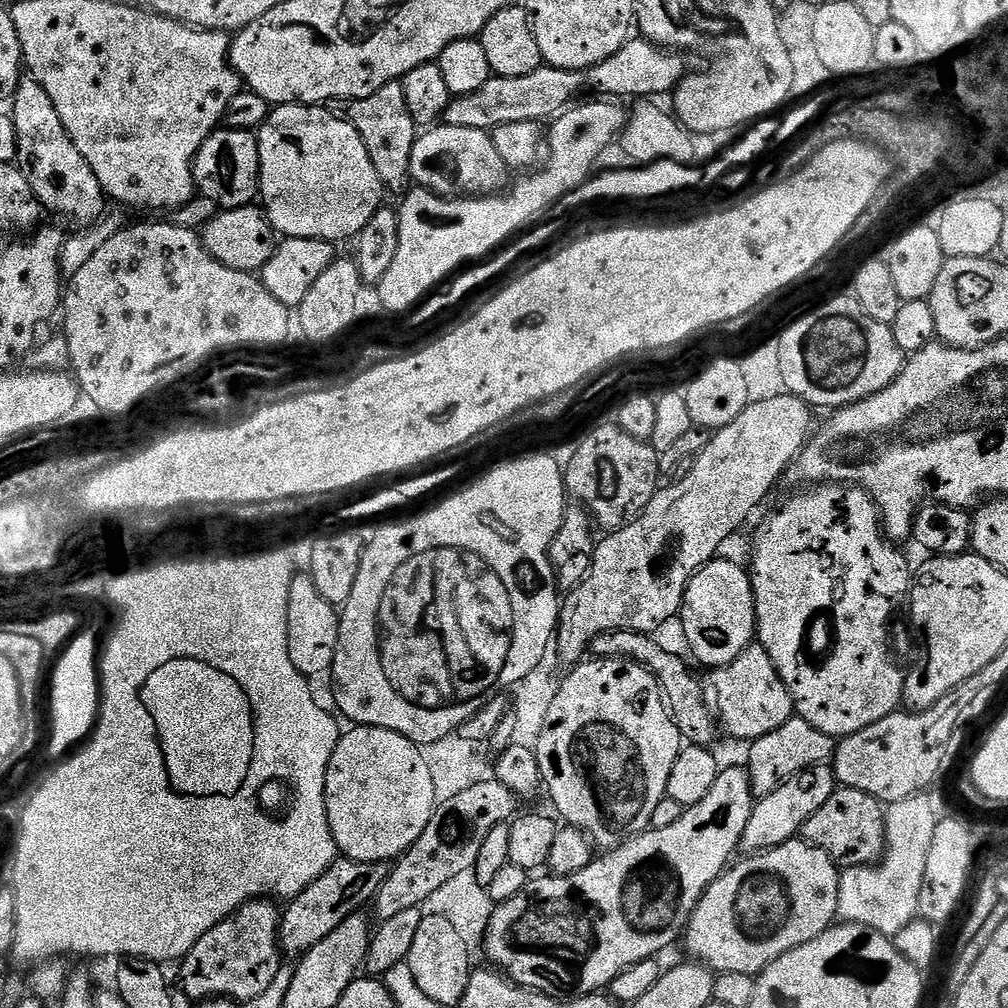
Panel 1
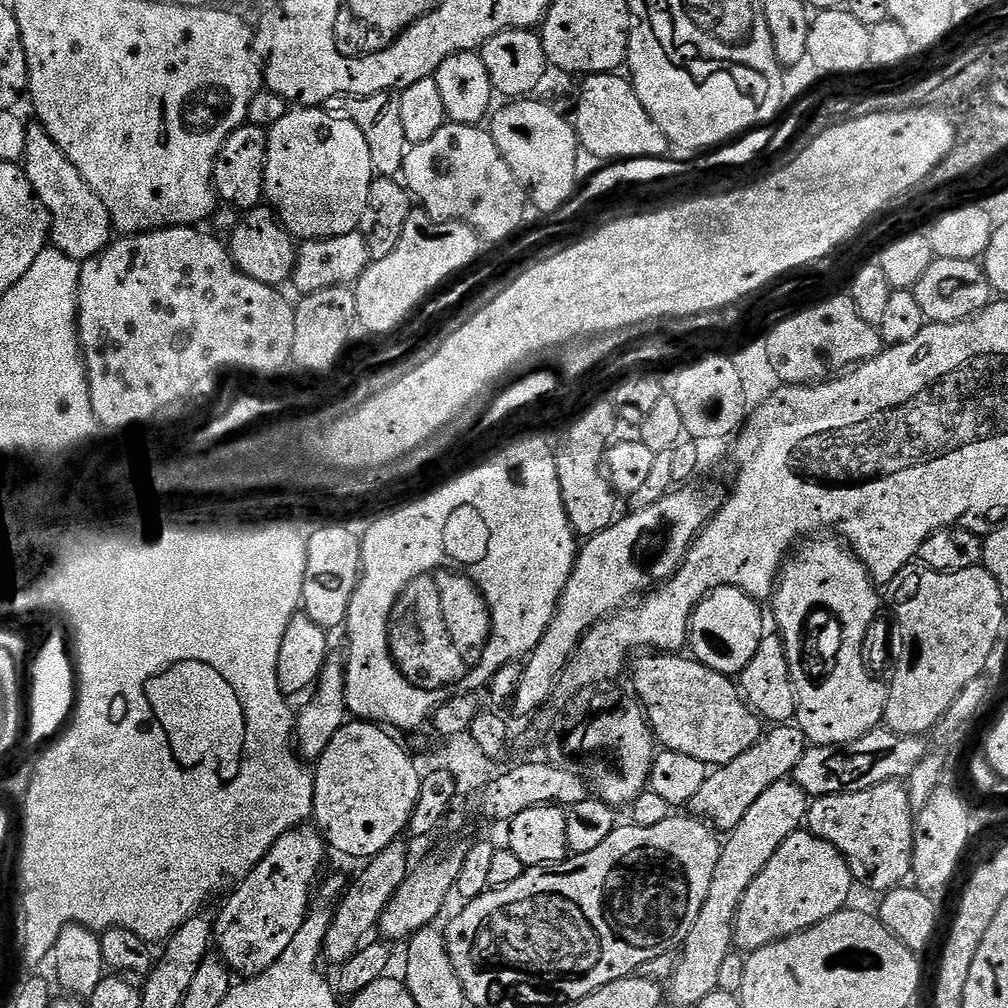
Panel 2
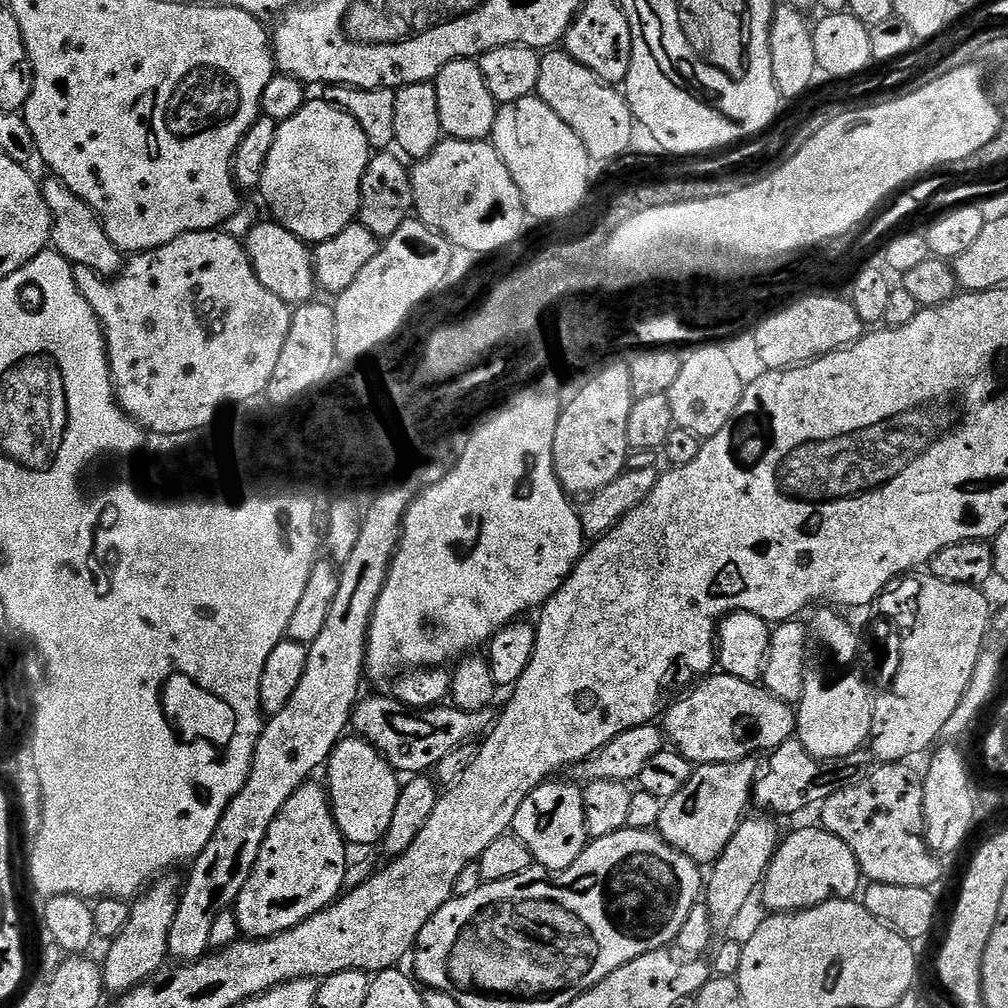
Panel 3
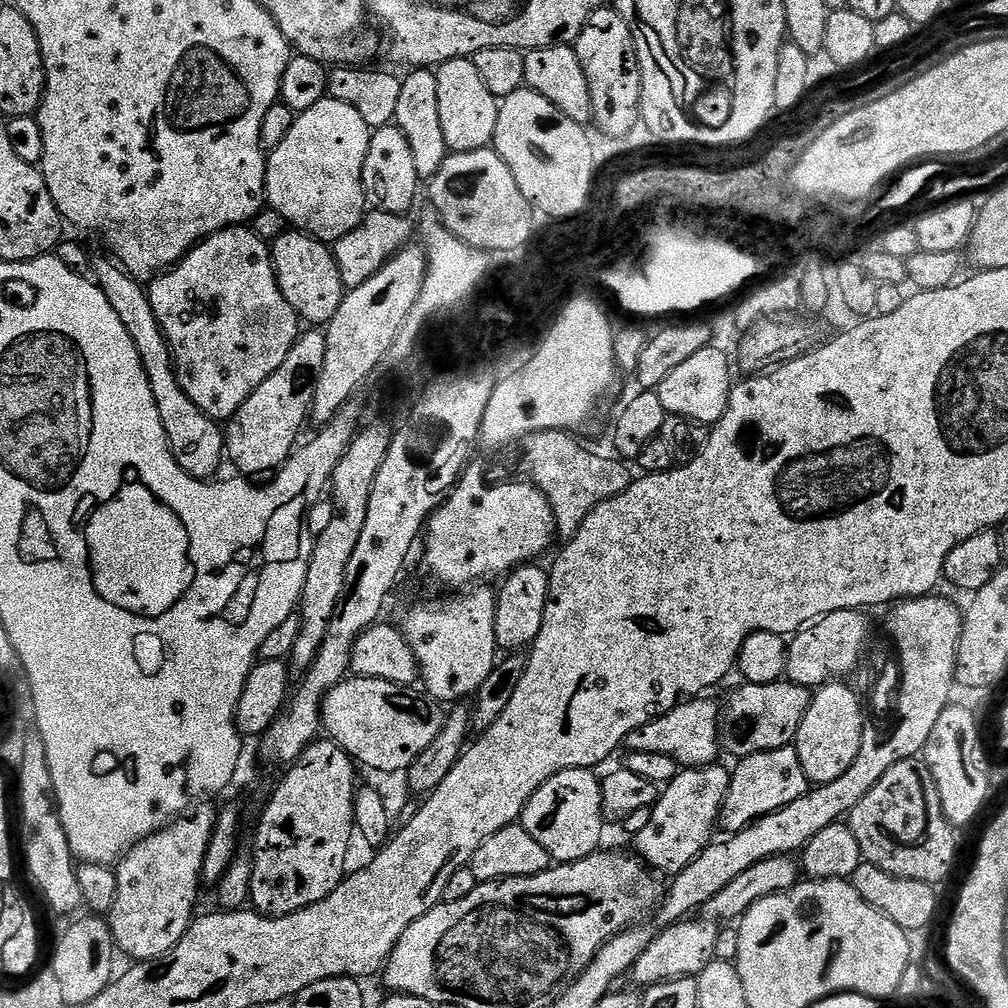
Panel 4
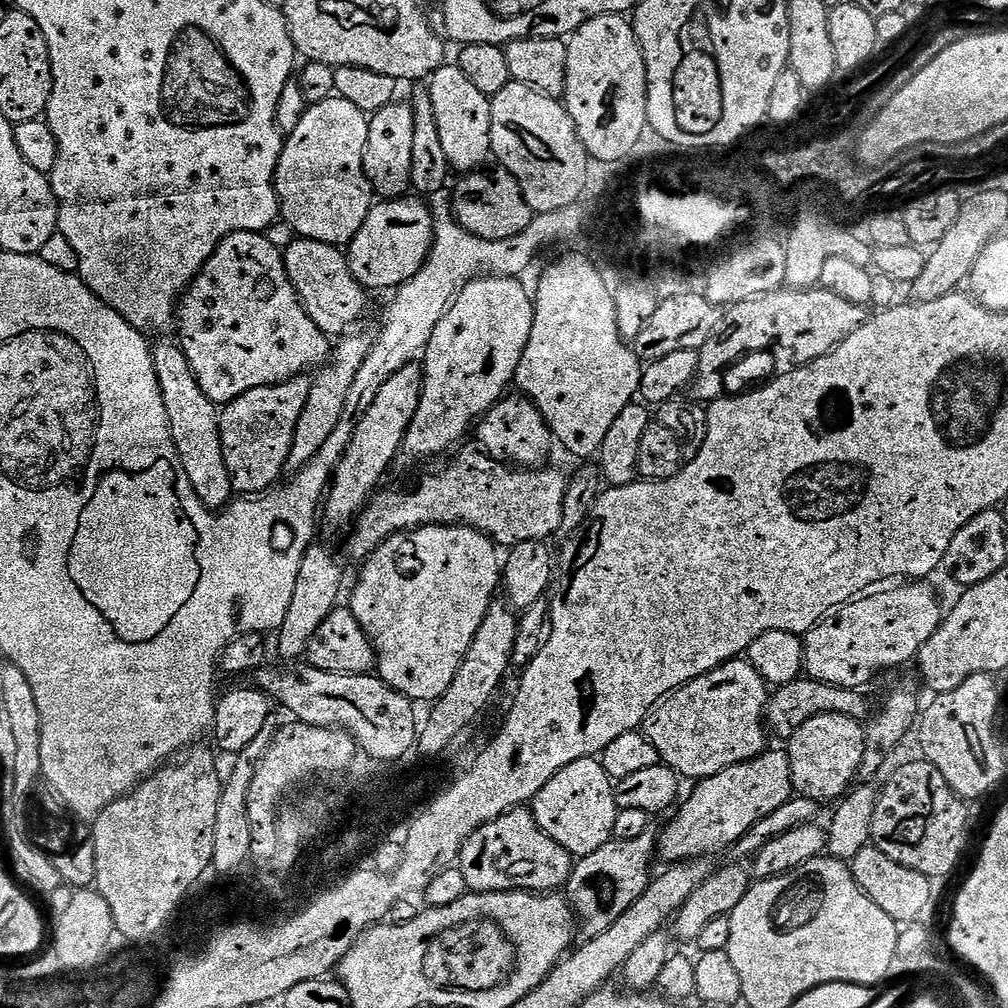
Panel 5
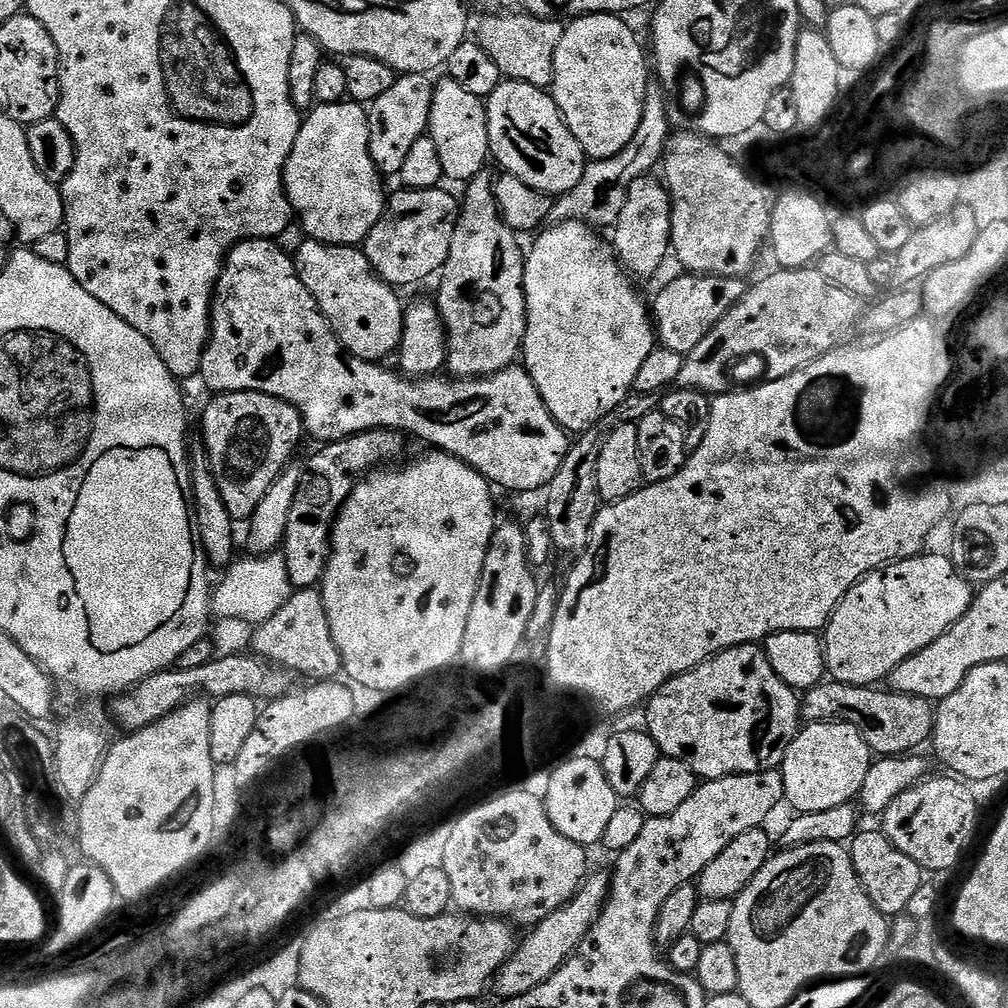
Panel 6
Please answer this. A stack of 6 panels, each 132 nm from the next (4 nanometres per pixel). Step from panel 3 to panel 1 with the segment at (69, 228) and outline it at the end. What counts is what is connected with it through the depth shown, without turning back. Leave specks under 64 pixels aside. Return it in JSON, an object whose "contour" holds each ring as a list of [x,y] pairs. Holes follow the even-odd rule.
{"contour":[[[28,74],[21,79],[18,90],[10,98],[10,115],[14,130],[18,130],[18,167],[30,182],[34,194],[40,200],[41,209],[53,212],[76,226],[91,226],[105,215],[106,197],[90,162],[78,154],[78,146],[66,134],[50,94],[38,86],[38,82]]]}

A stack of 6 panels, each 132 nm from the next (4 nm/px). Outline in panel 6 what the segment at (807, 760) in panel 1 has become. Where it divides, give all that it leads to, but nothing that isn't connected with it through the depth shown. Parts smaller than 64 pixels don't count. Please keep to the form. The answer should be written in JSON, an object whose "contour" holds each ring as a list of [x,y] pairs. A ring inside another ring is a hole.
{"contour":[[[589,871],[584,877],[583,886],[576,891],[576,897],[566,902],[566,906],[554,910],[554,914],[547,916],[540,924],[535,925],[525,940],[523,937],[512,957],[496,973],[494,992],[496,988],[501,1001],[530,994],[530,990],[542,986],[542,982],[550,979],[576,953],[576,948],[584,941],[586,934],[590,934],[594,922],[598,922],[604,903],[608,900],[609,887],[610,876],[607,871]]]}

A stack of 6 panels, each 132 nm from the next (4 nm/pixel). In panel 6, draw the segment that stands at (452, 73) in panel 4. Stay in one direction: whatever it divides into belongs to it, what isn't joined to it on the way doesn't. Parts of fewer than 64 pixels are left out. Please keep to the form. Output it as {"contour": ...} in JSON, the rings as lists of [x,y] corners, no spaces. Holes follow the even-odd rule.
{"contour":[[[444,78],[434,87],[434,102],[430,106],[430,122],[427,135],[438,146],[438,159],[442,162],[444,180],[467,182],[485,171],[489,163],[488,109],[481,97],[469,94],[458,82]]]}

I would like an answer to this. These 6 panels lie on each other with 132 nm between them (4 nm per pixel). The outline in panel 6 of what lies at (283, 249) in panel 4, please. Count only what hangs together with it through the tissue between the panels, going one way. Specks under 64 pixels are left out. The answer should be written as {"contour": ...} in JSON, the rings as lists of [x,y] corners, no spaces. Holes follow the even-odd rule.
{"contour":[[[308,238],[305,239],[302,250],[295,252],[294,259],[296,276],[302,286],[310,290],[314,302],[318,302],[321,314],[332,327],[332,333],[340,339],[340,345],[348,355],[373,362],[384,362],[391,352],[393,355],[399,349],[405,309],[405,305],[400,304],[401,293],[374,271],[363,250],[347,244],[322,244],[318,240]]]}

